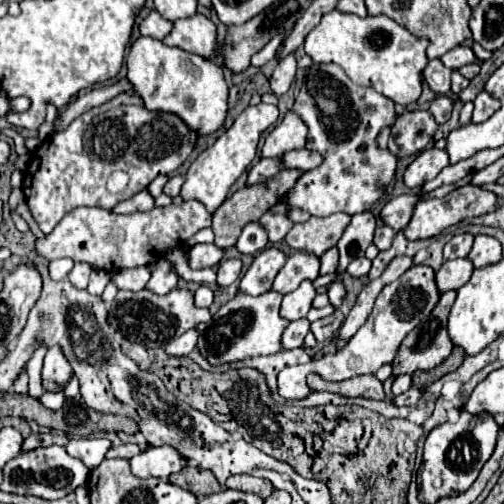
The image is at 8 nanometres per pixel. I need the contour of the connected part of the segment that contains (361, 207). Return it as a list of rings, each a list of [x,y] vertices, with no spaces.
[[[311,65],[309,73],[303,81],[303,87],[295,99],[293,105],[295,113],[307,123],[309,127],[309,135],[307,135],[307,149],[311,151],[319,151],[323,155],[323,165],[317,169],[307,171],[297,185],[291,189],[291,193],[287,195],[285,203],[275,205],[273,209],[269,209],[263,217],[261,217],[261,225],[269,231],[269,241],[277,243],[281,241],[287,231],[291,229],[291,221],[287,217],[289,207],[301,207],[305,211],[309,211],[311,215],[317,217],[327,217],[333,213],[361,213],[367,211],[387,189],[387,185],[391,183],[391,179],[395,177],[395,167],[397,167],[397,155],[391,155],[389,149],[381,149],[377,145],[377,137],[385,127],[391,127],[391,123],[395,123],[397,113],[395,113],[395,103],[391,99],[387,99],[385,95],[377,93],[373,87],[361,87],[355,85],[345,71],[339,65]]]

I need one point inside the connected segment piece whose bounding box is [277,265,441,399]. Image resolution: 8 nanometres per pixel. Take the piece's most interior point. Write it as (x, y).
(402, 304)

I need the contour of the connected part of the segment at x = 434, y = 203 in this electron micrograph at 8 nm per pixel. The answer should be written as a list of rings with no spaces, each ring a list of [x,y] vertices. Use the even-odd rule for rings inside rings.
[[[467,183],[467,185],[447,193],[441,199],[419,201],[415,211],[413,211],[413,217],[411,217],[409,225],[405,227],[405,237],[411,239],[411,241],[415,241],[415,239],[429,239],[429,237],[439,235],[449,225],[455,225],[455,223],[459,223],[463,219],[471,219],[471,217],[477,217],[477,215],[485,215],[489,211],[495,211],[495,207],[497,207],[495,193],[491,193],[491,191],[487,191],[487,189],[479,187],[479,185]]]

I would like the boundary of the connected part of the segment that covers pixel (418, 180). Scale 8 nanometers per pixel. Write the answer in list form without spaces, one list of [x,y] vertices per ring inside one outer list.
[[[423,149],[413,163],[405,171],[405,185],[411,189],[423,187],[423,183],[431,181],[437,177],[437,173],[449,165],[449,155],[445,149]]]

